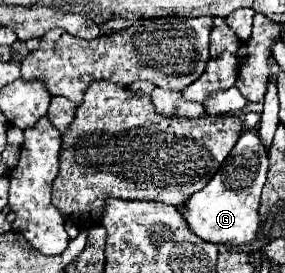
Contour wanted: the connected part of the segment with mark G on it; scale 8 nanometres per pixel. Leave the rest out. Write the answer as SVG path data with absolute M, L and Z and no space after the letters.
M241 133L237 145L215 173L215 177L205 185L203 191L195 193L185 205L181 205L181 215L185 217L189 229L209 243L225 243L229 247L245 247L255 241L259 227L259 199L267 181L269 157L267 147L257 133Z

